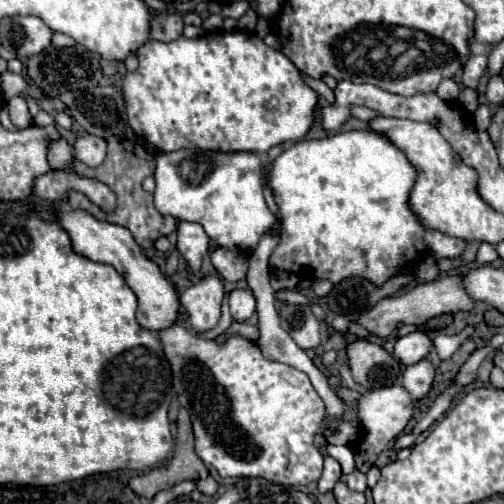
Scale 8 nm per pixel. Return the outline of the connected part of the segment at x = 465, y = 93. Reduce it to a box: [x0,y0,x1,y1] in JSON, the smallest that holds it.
[460,88,479,113]

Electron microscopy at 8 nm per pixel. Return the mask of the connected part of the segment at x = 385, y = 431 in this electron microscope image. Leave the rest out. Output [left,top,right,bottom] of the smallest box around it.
[355,384,415,472]

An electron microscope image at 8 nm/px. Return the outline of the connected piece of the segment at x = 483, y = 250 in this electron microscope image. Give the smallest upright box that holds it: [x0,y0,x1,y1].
[477,244,499,266]

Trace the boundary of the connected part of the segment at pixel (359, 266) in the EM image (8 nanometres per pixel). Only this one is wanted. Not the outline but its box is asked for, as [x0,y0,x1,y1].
[269,130,467,286]

